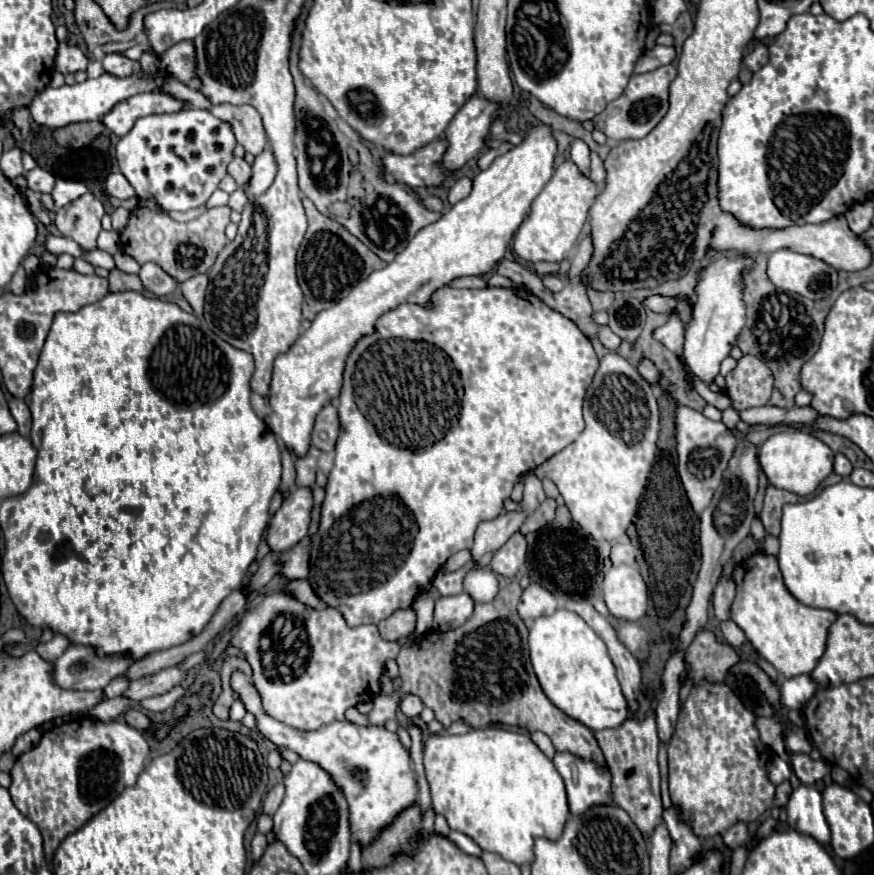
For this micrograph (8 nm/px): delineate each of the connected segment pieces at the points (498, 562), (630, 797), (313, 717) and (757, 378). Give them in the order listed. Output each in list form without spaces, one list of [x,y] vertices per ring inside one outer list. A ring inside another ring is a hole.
[[[521,533],[511,535],[511,539],[493,555],[491,559],[491,571],[497,575],[503,575],[505,579],[513,579],[521,565],[525,563],[525,555],[527,555],[527,541]]]
[[[649,709],[643,721],[625,721],[617,729],[603,729],[595,733],[605,761],[611,771],[611,801],[621,805],[633,823],[649,837],[655,829],[657,821],[661,821],[661,789],[659,789],[659,765],[657,765],[657,749],[659,749],[659,735],[655,723],[655,711]]]
[[[283,593],[265,597],[261,605],[245,613],[239,621],[239,631],[231,639],[231,645],[245,651],[247,661],[253,669],[251,681],[261,693],[265,711],[277,721],[299,731],[317,731],[333,721],[345,721],[345,711],[349,707],[371,701],[375,697],[375,691],[381,691],[381,675],[385,671],[385,663],[389,659],[395,659],[401,649],[397,641],[381,639],[377,625],[365,625],[357,629],[347,627],[337,609],[317,611]]]
[[[745,355],[739,359],[735,371],[731,371],[725,379],[727,395],[733,399],[735,409],[743,411],[767,405],[773,389],[773,375],[765,363],[757,361],[757,357]]]

